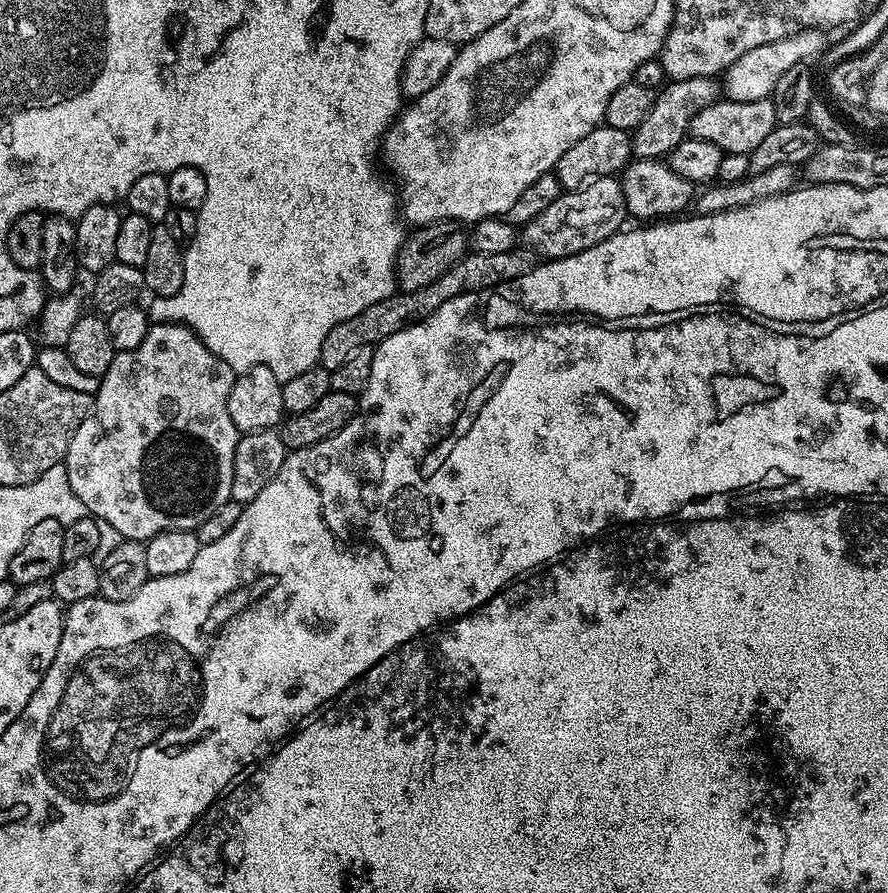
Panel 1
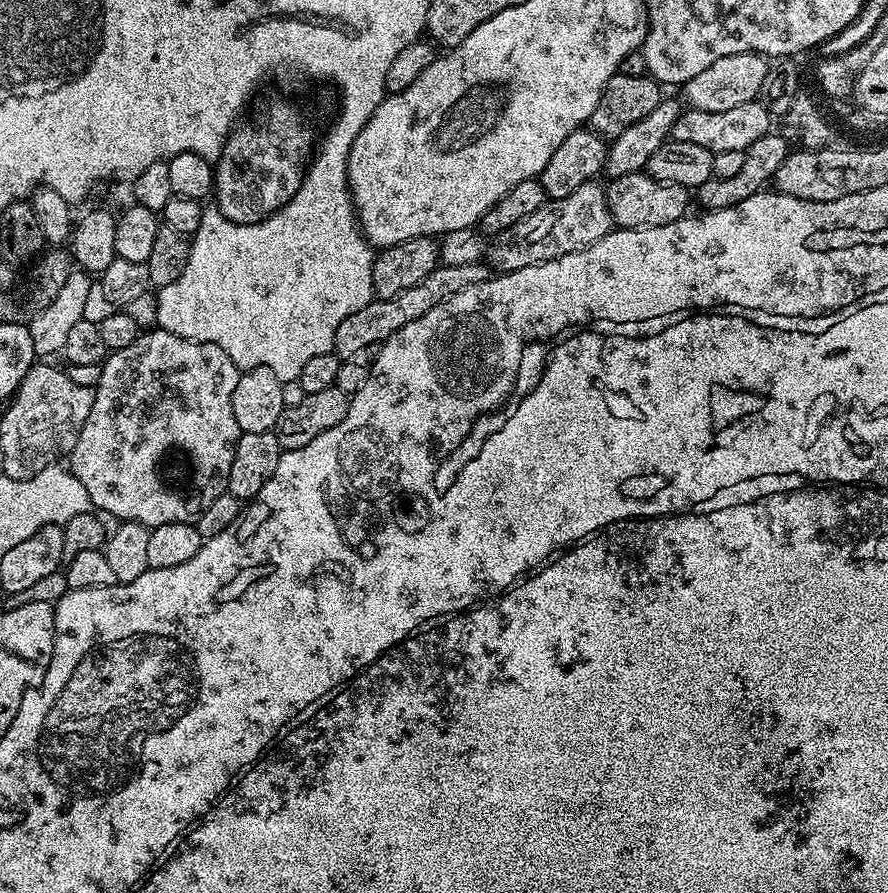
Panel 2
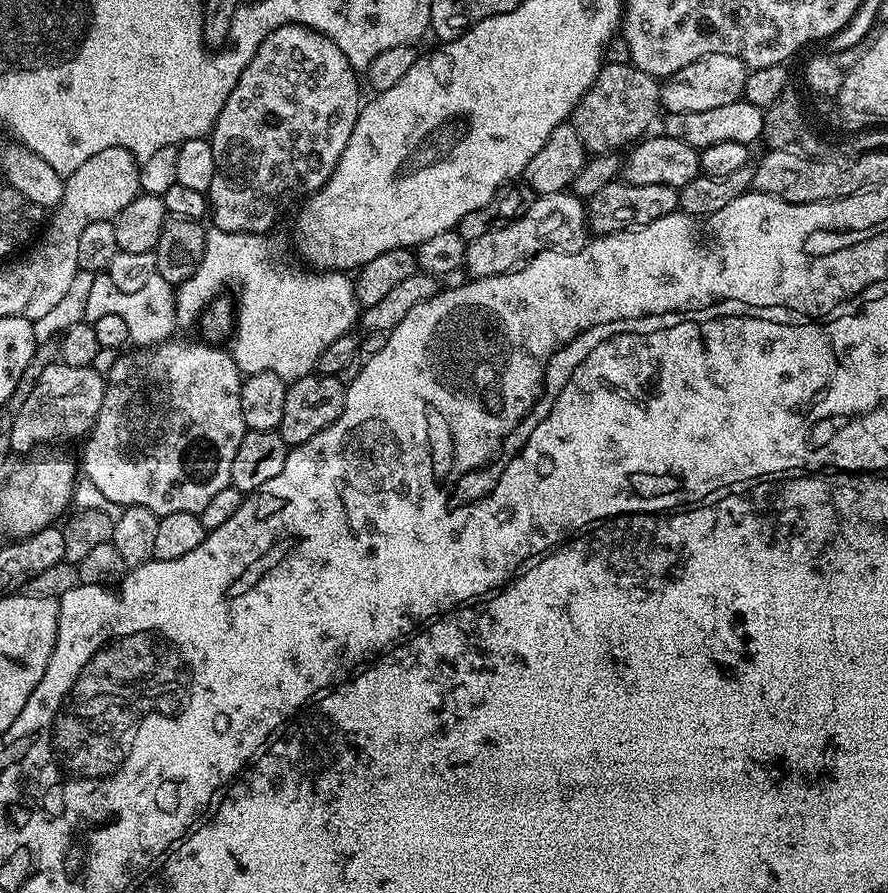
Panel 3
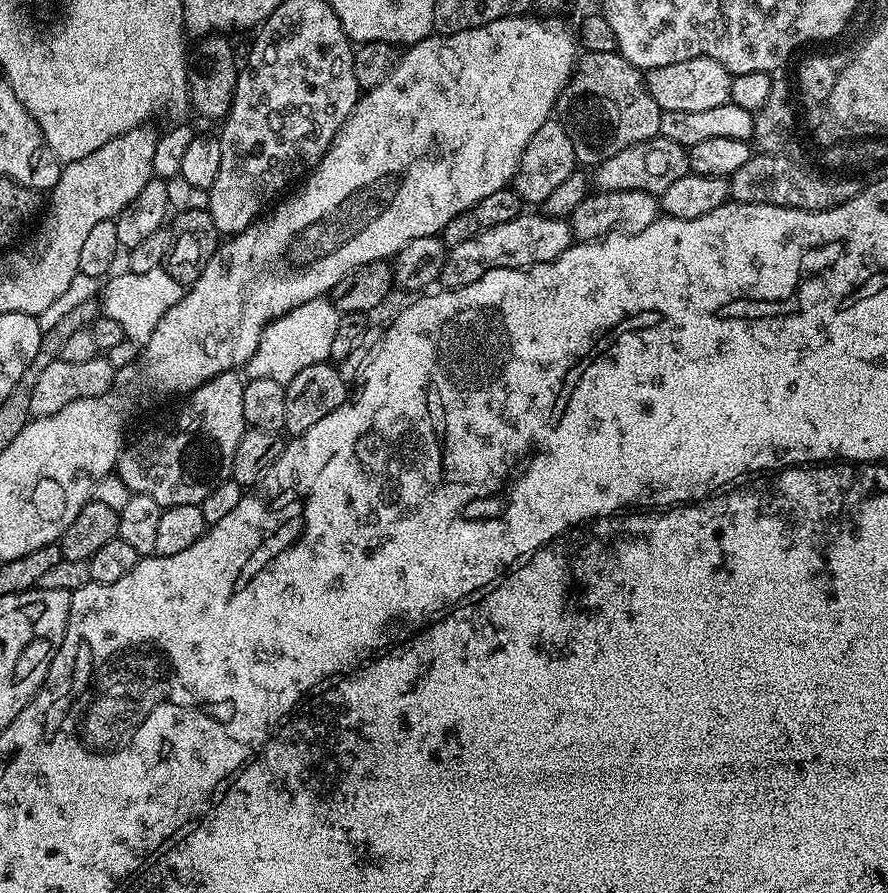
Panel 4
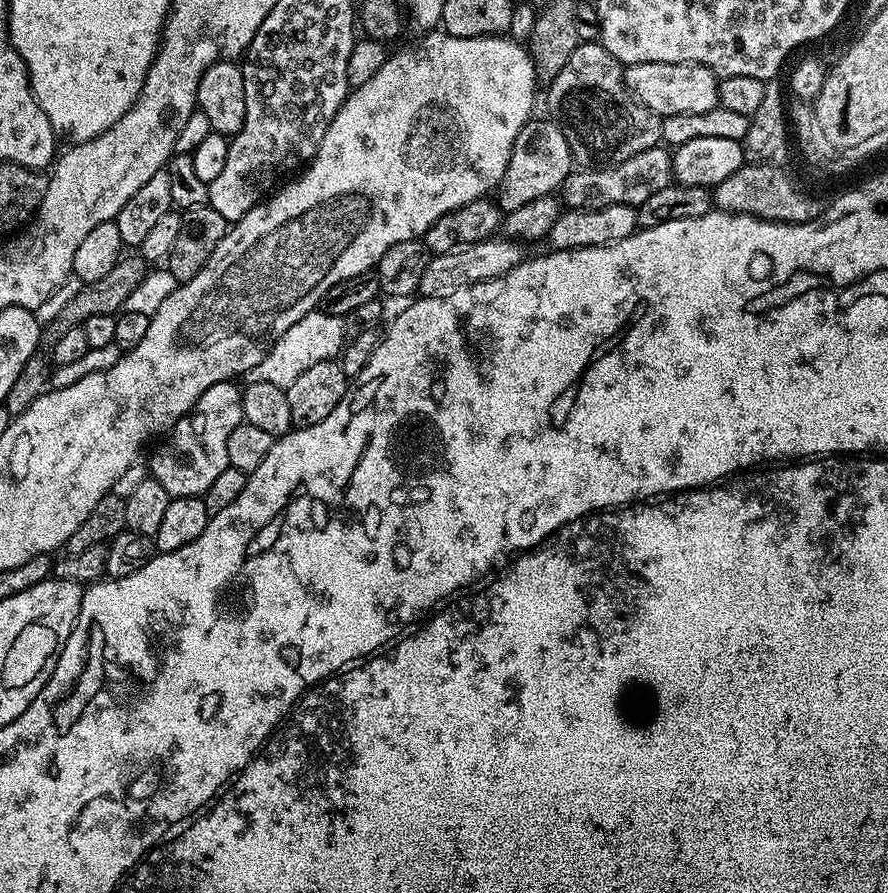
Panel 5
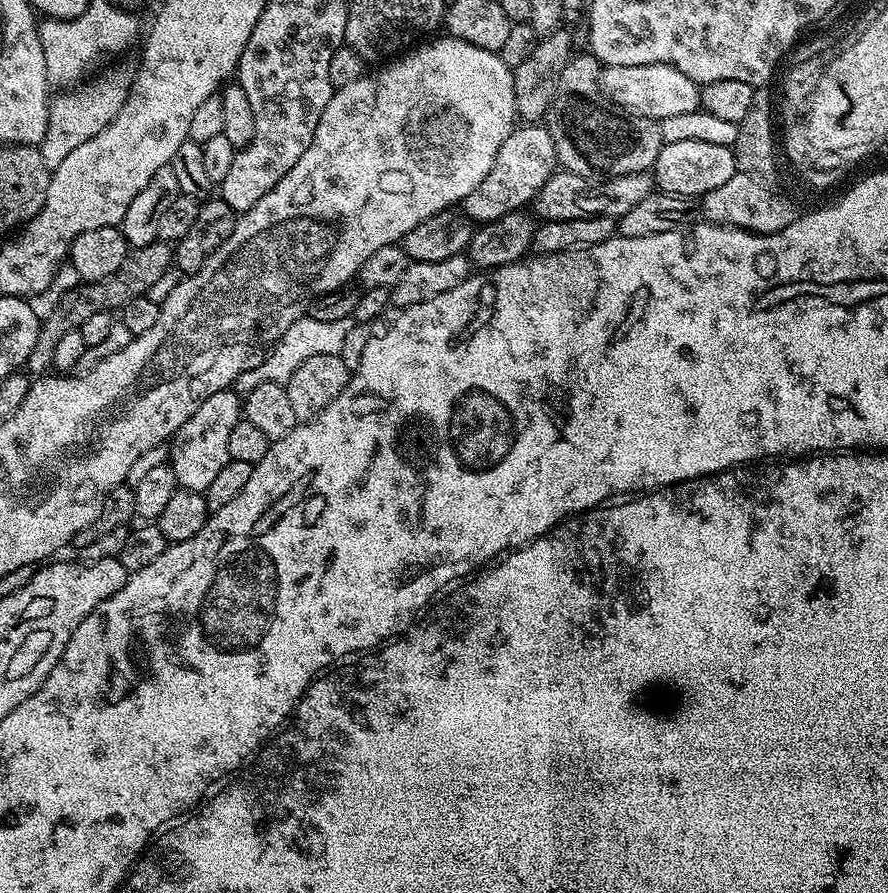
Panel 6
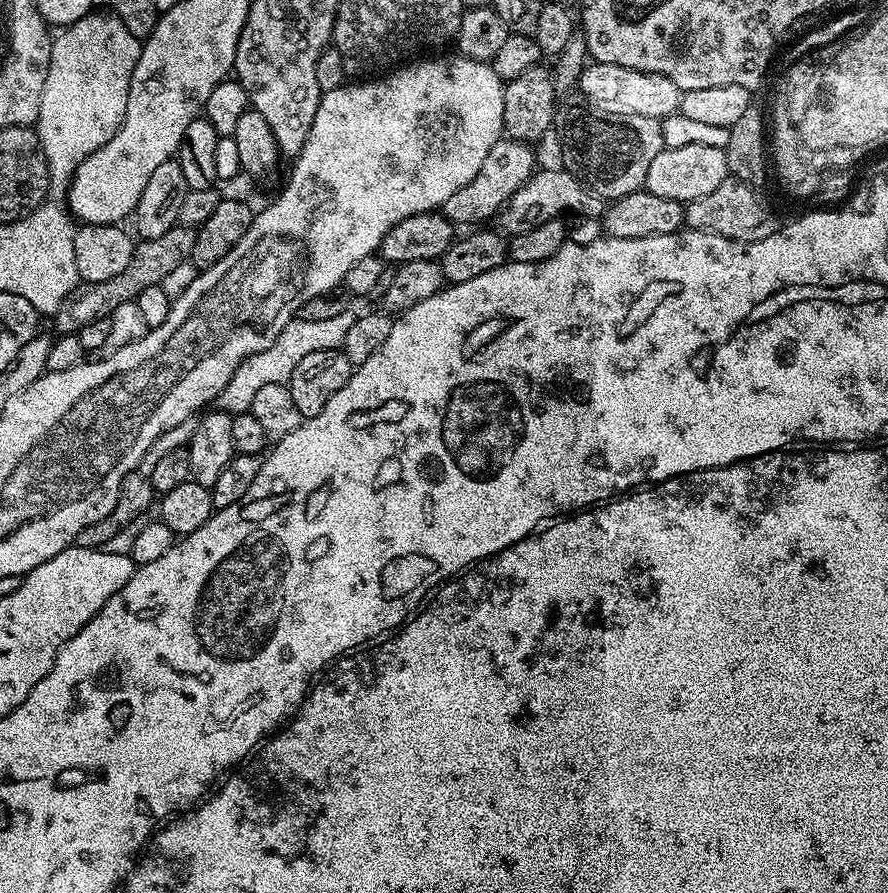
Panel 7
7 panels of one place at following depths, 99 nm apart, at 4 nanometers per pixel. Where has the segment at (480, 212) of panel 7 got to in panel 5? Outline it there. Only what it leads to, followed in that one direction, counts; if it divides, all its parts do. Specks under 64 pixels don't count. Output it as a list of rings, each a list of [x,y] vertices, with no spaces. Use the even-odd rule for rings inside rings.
[[[550,118],[536,119],[529,119],[522,126],[512,147],[506,174],[499,182],[498,203],[504,212],[518,210],[518,206],[526,206],[526,202],[534,202],[534,198],[553,195],[563,185],[564,179],[574,171],[570,146],[566,146],[562,130],[558,130],[558,126]]]

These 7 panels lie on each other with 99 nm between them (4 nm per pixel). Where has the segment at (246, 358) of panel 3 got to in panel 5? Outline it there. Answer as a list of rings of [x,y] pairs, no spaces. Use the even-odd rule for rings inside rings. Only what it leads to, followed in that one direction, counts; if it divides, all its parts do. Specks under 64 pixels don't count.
[[[323,310],[307,312],[302,319],[294,322],[290,330],[280,335],[279,340],[264,356],[264,360],[246,374],[247,379],[251,382],[274,382],[274,386],[287,390],[294,378],[298,378],[298,374],[305,370],[310,370],[310,366],[315,366],[318,362],[336,360],[345,343],[344,321],[341,317],[327,316]]]

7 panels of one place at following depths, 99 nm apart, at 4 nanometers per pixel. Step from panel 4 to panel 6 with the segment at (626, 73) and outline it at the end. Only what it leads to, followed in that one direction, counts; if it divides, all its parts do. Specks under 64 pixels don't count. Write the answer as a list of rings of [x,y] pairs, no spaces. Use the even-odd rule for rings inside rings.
[[[576,54],[569,59],[548,107],[546,127],[550,138],[554,138],[556,159],[563,171],[589,178],[601,176],[601,181],[607,182],[616,176],[649,171],[665,143],[657,121],[631,114],[611,116],[588,97],[597,95],[601,67],[591,54]]]

